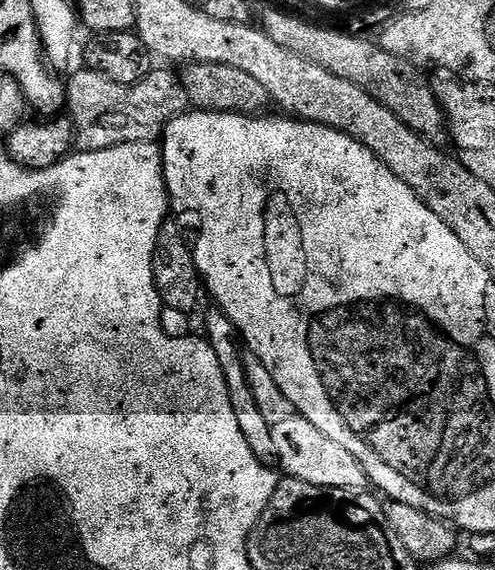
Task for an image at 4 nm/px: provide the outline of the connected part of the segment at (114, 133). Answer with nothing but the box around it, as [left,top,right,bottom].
[66,68,189,151]

